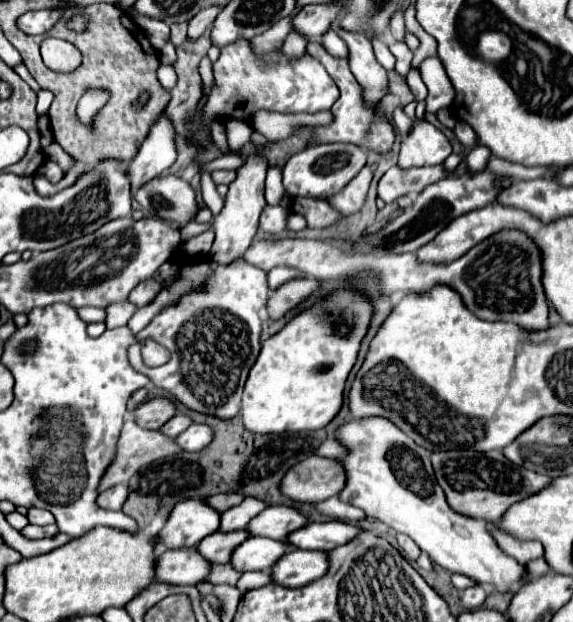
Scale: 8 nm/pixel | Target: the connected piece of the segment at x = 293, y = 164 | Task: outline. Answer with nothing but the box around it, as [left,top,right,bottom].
[282,142,366,198]

